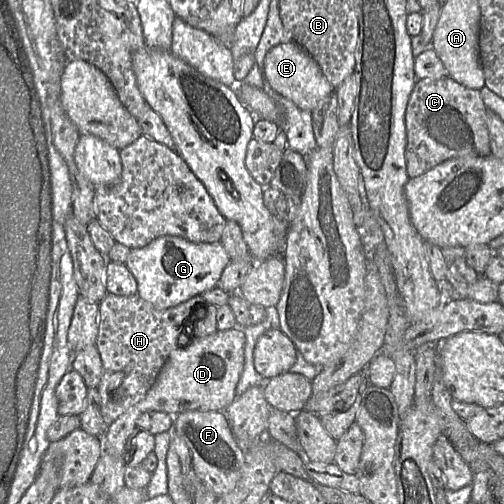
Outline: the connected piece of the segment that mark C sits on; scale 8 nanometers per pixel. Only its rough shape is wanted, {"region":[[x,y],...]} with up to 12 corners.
{"region":[[416,81],[406,171],[491,155],[479,90]]}

